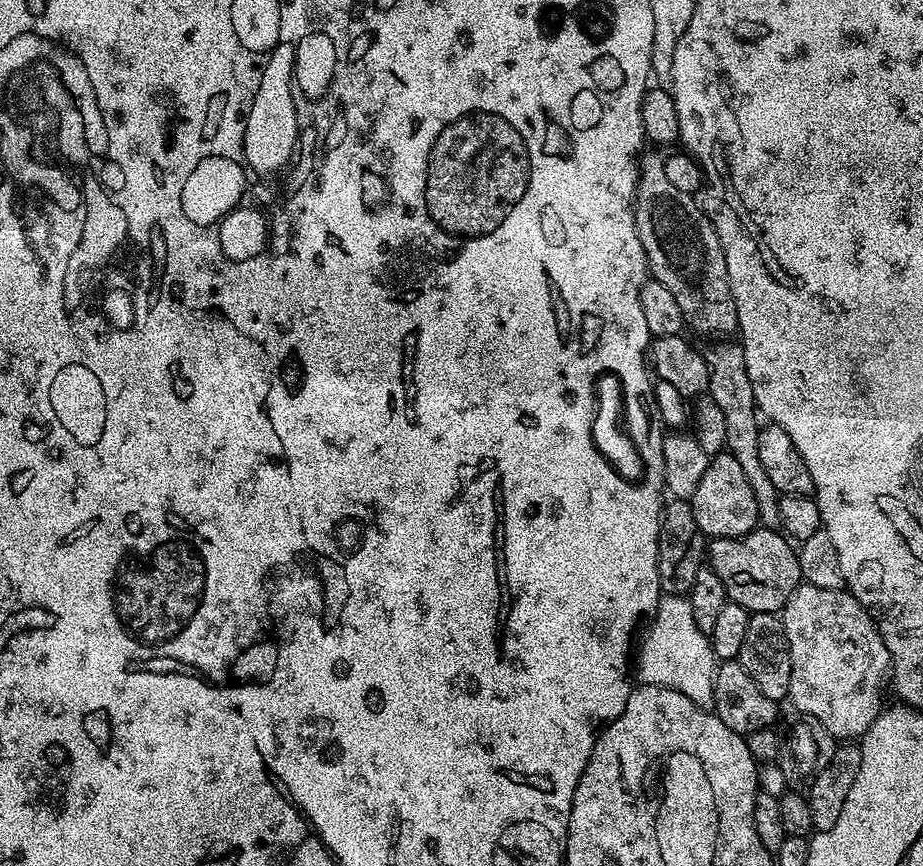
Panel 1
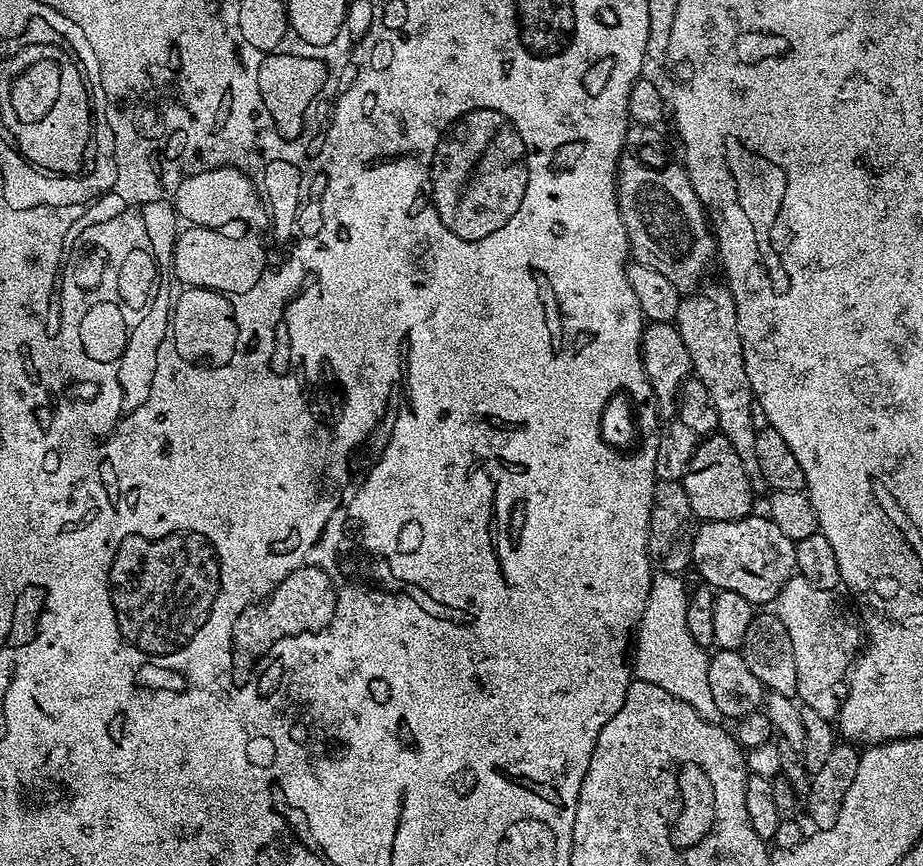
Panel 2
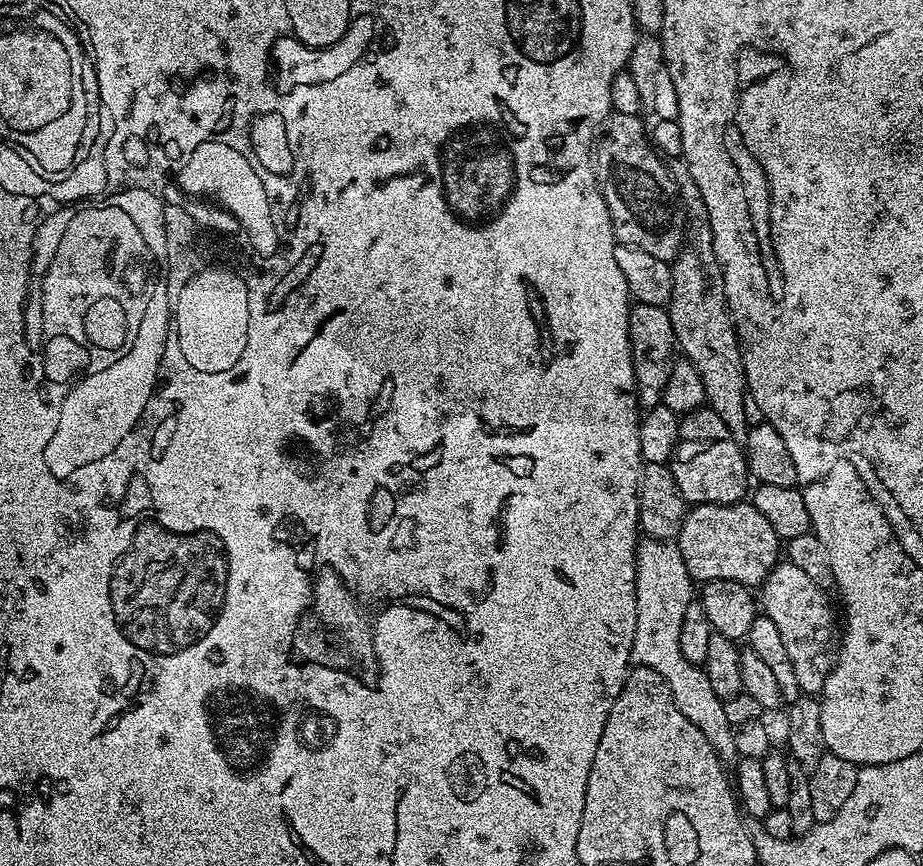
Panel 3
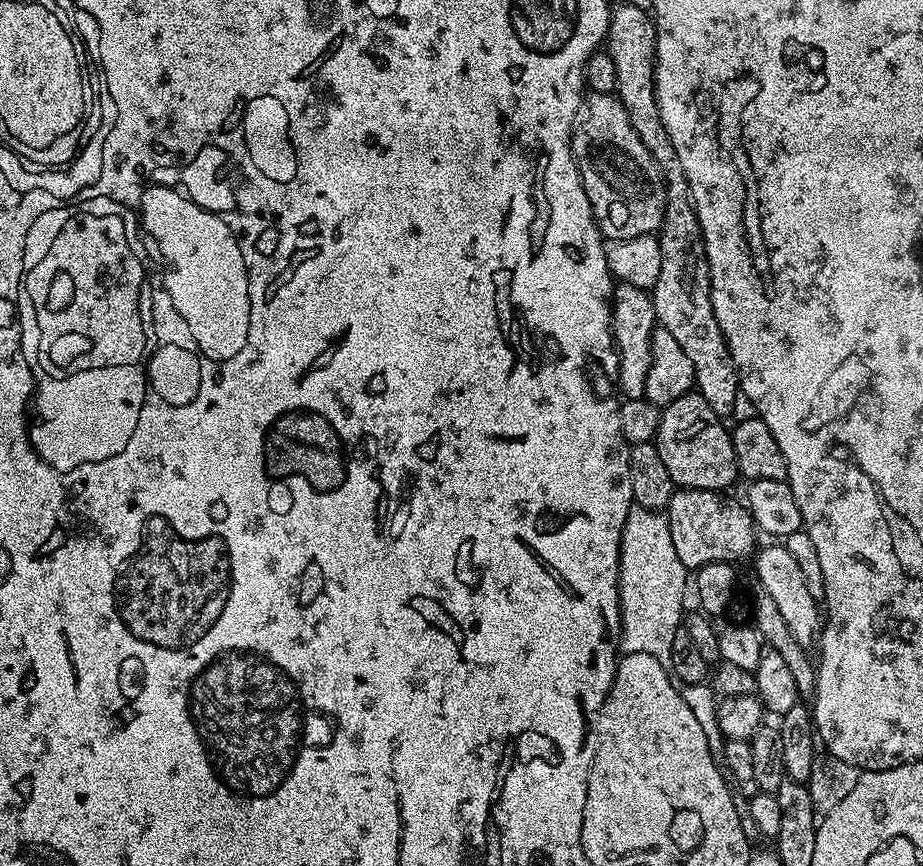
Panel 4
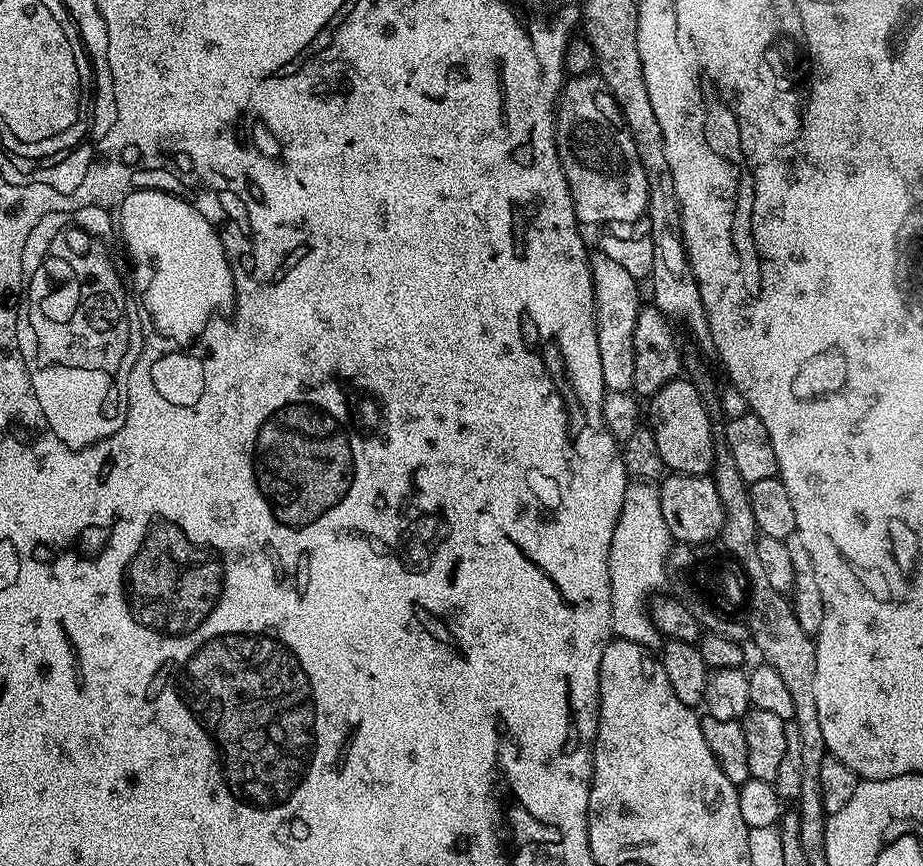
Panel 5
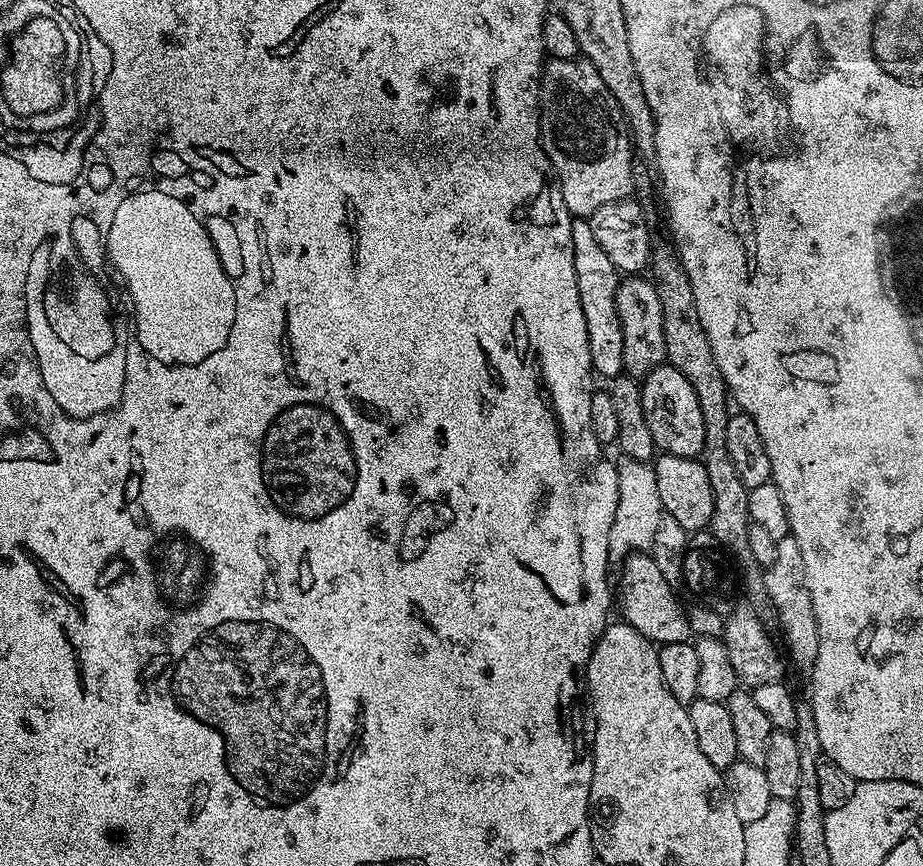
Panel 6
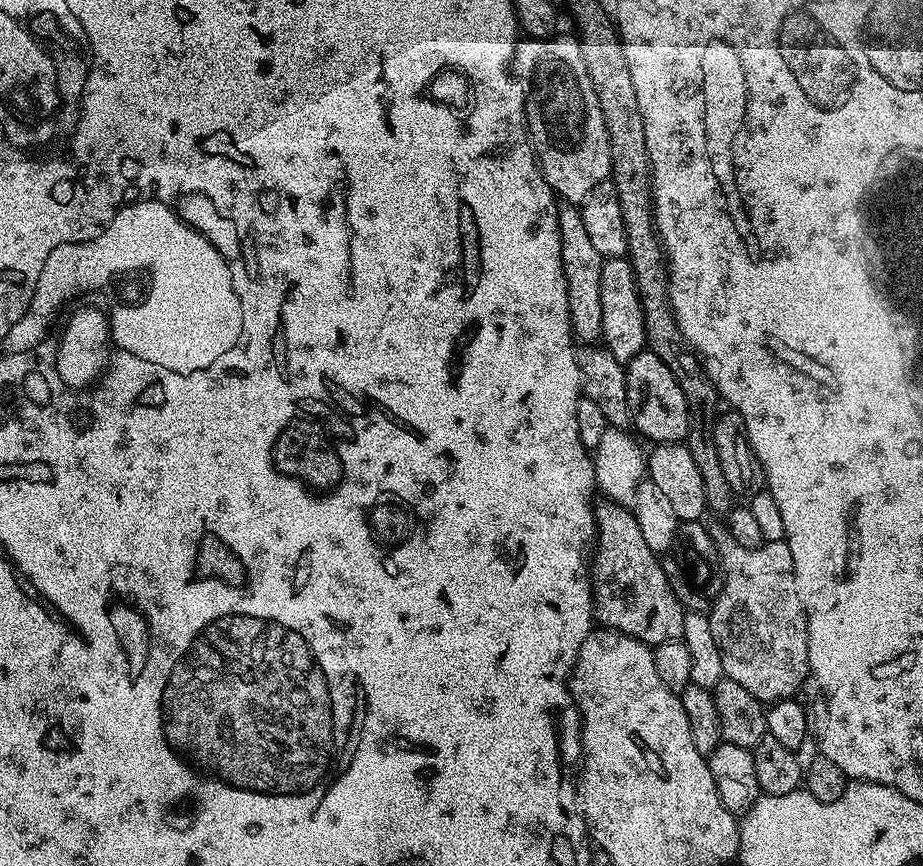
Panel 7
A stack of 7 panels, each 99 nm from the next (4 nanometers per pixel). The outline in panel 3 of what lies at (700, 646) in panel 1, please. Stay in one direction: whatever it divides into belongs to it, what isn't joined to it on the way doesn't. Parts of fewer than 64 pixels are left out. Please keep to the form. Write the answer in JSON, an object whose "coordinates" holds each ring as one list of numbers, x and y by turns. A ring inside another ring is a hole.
{"coordinates":[[644,538,636,546,636,629,634,630,634,642,632,643,632,664,641,668,654,670,654,674,662,674,662,682,670,686,670,694,674,698,674,706,702,730,702,735,706,737,706,742,714,750,714,754,720,760,720,765,725,772,732,774,736,771,737,764,742,757,738,754,738,746,734,746,736,728,732,726,726,718,723,710,725,701,714,694,714,689,710,687,710,678,704,673,701,665,694,662,686,662,682,655,682,646,678,646,678,630,682,630,682,614,686,614,688,605,693,603,692,587,694,581,692,575,686,570,682,562,682,554,675,543,666,540,651,540]]}

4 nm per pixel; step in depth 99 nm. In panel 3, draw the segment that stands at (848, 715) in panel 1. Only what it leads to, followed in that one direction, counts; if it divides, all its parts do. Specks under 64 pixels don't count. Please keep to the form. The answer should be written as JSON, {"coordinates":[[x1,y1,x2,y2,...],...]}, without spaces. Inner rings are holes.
{"coordinates":[[784,558,772,567,770,574,764,579,762,593,764,592,764,604,762,600,763,615,778,626,778,635,786,645,786,654,790,658,790,666,794,666,794,678,798,678,798,686,801,693,820,694,823,693,824,683,832,668,836,664,838,655,838,616,832,613,832,604,828,601,829,593,823,588,814,586,806,570,794,566,792,561]]}

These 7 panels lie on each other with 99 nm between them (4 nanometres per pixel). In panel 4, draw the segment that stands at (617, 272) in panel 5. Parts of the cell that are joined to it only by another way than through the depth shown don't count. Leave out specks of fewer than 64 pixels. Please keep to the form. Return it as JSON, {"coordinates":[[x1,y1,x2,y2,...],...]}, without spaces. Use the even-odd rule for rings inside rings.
{"coordinates":[[617,283,612,289,612,338,618,349,618,392,624,400,642,400,652,361,652,331,658,326,654,302,643,288]]}

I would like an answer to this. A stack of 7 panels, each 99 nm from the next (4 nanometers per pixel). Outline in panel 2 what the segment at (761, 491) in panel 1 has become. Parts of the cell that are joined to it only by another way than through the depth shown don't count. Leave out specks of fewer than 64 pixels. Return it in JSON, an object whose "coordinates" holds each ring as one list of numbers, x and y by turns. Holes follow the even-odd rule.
{"coordinates":[[701,283,695,292,689,292,681,299,674,323,678,334,682,334,682,342,686,342,695,379,706,386,706,391,714,402,714,410,718,410,719,435,730,438,730,446,734,446,738,458,742,458,748,481,753,486,760,486,764,484,764,479,762,470,758,470,758,458,754,458,758,423,752,417,754,397,750,378,746,374,734,298,732,291,723,283,708,283]]}

